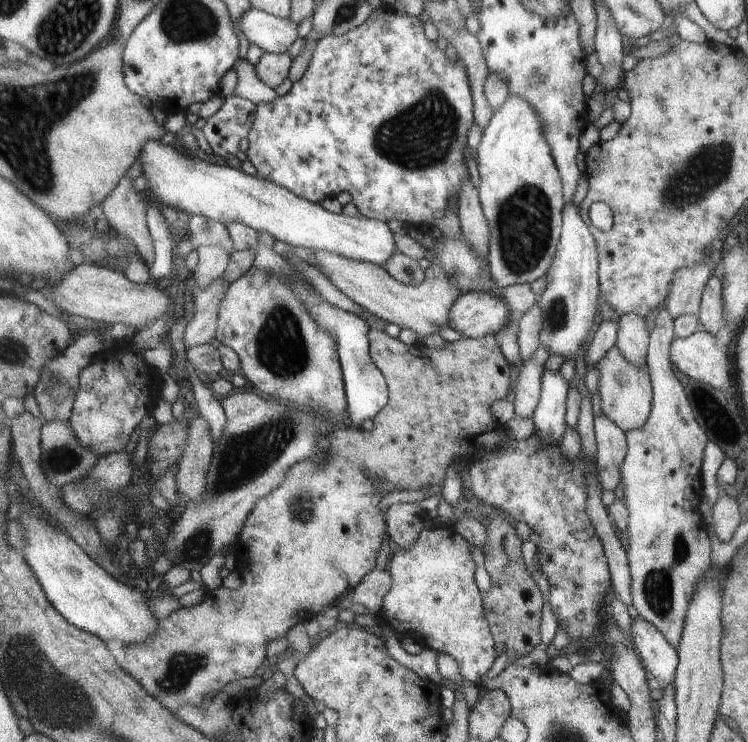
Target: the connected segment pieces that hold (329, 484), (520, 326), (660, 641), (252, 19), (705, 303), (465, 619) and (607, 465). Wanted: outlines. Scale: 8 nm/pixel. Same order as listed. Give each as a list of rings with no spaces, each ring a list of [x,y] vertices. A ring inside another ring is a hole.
[[[373,328],[369,331],[369,340],[371,358],[375,366],[385,375],[390,390],[389,404],[377,414],[373,421],[373,428],[360,431],[347,426],[346,428],[335,430],[335,432],[320,435],[317,452],[311,458],[295,464],[289,470],[287,480],[277,490],[273,490],[271,494],[268,494],[265,498],[261,498],[257,502],[255,508],[253,508],[253,512],[249,514],[247,520],[245,520],[245,524],[243,524],[244,528],[240,532],[236,545],[237,551],[235,556],[238,560],[238,566],[242,568],[245,580],[239,590],[227,589],[221,584],[216,589],[207,593],[205,602],[191,607],[183,607],[181,610],[176,610],[171,616],[160,621],[159,636],[155,636],[155,640],[145,640],[143,644],[131,644],[131,646],[124,647],[125,657],[123,667],[150,692],[151,696],[159,700],[172,713],[177,712],[183,704],[199,707],[205,702],[207,694],[216,694],[221,692],[231,682],[243,678],[251,678],[259,674],[261,666],[263,666],[263,662],[267,658],[267,644],[271,640],[283,638],[283,636],[287,636],[289,628],[293,628],[295,624],[307,624],[319,612],[327,612],[327,608],[331,608],[334,605],[339,606],[339,600],[343,600],[343,597],[348,597],[350,592],[353,592],[363,582],[363,578],[369,572],[375,570],[375,559],[379,554],[383,540],[387,538],[388,543],[393,547],[389,524],[387,524],[387,512],[381,512],[379,509],[379,502],[387,494],[387,491],[382,490],[381,493],[381,490],[373,485],[375,481],[383,484],[390,483],[393,487],[397,485],[400,489],[404,490],[423,490],[423,488],[429,488],[429,486],[443,485],[445,478],[447,478],[447,470],[455,462],[461,462],[463,476],[466,478],[466,484],[463,486],[462,494],[464,498],[467,498],[471,494],[469,478],[467,478],[470,474],[471,464],[475,464],[483,456],[491,456],[493,452],[499,452],[499,450],[507,448],[507,444],[509,444],[507,432],[502,430],[502,425],[489,411],[489,406],[493,402],[507,400],[507,390],[509,390],[509,366],[507,366],[506,356],[503,354],[496,335],[486,336],[481,339],[468,339],[464,337],[458,341],[447,342],[443,348],[432,349],[424,343],[404,344],[401,340],[392,338],[389,334],[386,334],[385,331]],[[323,453],[326,453],[326,457],[325,461],[321,462],[319,460],[321,456],[318,455]]]
[[[535,296],[535,304],[530,311],[525,312],[523,316],[517,317],[517,344],[519,356],[524,360],[531,360],[535,350],[539,348],[538,334],[541,330],[541,308]]]
[[[639,616],[631,620],[629,632],[632,647],[644,670],[665,686],[672,685],[678,663],[676,650],[667,644],[657,628]]]
[[[251,8],[237,28],[251,44],[266,52],[285,54],[299,38],[299,26],[293,20],[282,19],[258,8]]]
[[[709,277],[705,282],[700,298],[698,322],[707,334],[715,336],[725,326],[723,320],[723,300],[721,300],[721,282],[716,277]]]
[[[445,524],[424,530],[413,550],[393,547],[391,562],[387,565],[392,576],[392,587],[383,598],[383,610],[377,617],[383,618],[391,628],[402,631],[407,637],[413,637],[425,647],[450,654],[459,662],[464,679],[480,685],[481,676],[485,676],[493,668],[499,652],[495,648],[494,634],[486,620],[484,598],[475,582],[477,566],[471,558],[471,547],[473,546],[453,526]]]
[[[601,415],[593,418],[593,434],[598,482],[602,491],[613,492],[620,481],[619,467],[626,453],[624,432]]]

